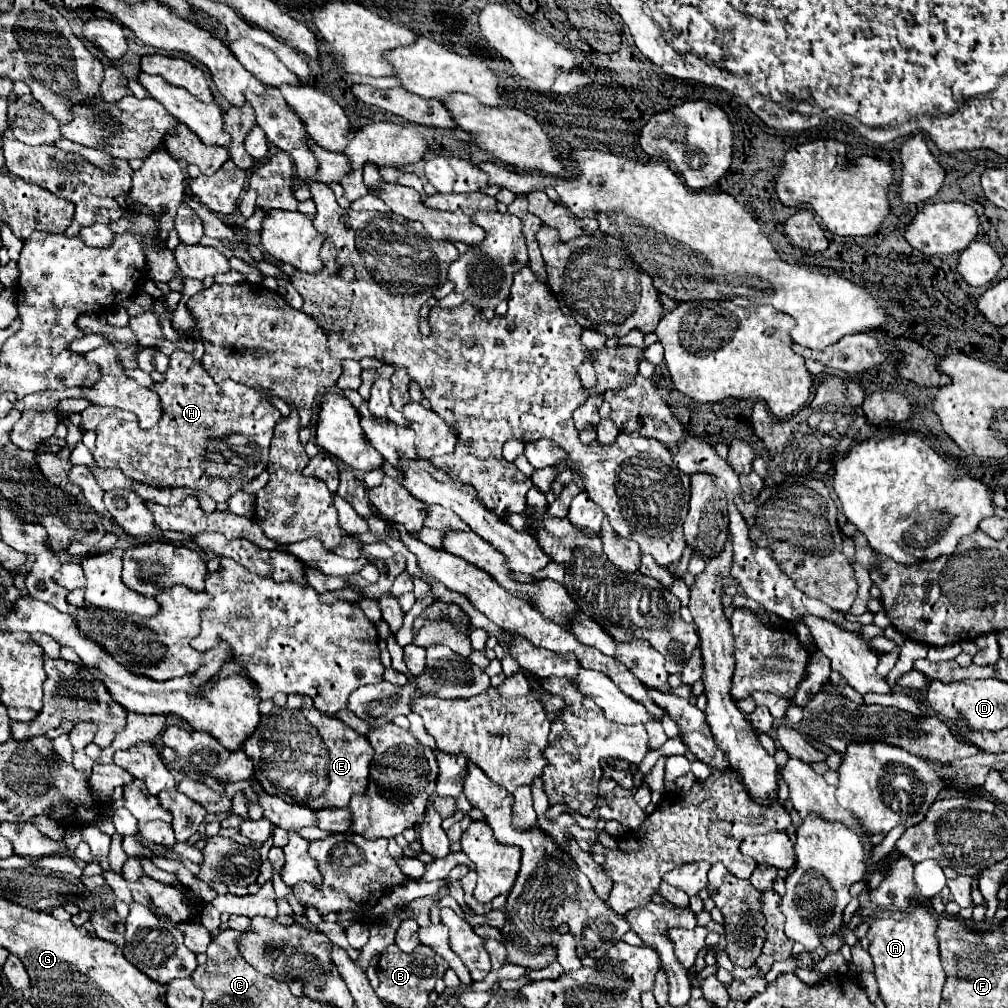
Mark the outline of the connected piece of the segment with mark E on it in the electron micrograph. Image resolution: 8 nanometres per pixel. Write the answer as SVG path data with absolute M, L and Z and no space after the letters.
M290 694L282 708L274 708L270 714L262 716L254 736L244 742L244 752L254 762L254 778L268 794L296 802L300 806L312 806L312 810L346 808L352 794L364 794L368 788L370 762L374 756L374 750L364 736L354 732L342 720L316 710L312 698L304 694Z

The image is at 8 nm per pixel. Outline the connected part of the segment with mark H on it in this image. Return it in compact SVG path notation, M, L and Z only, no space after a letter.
M174 350L168 358L170 358L170 364L168 364L168 370L164 372L164 380L152 386L162 406L160 422L150 430L142 430L134 414L112 412L96 426L98 438L96 438L96 448L92 456L100 468L120 468L122 474L126 474L128 478L146 482L148 486L192 488L192 490L200 490L208 494L216 502L226 502L234 492L238 492L244 484L248 484L252 478L260 476L266 470L268 448L270 448L272 432L280 418L280 412L276 406L270 404L268 398L264 398L254 388L236 384L230 379L224 380L222 384L214 384L210 374L204 370L202 362L198 362L188 352Z

